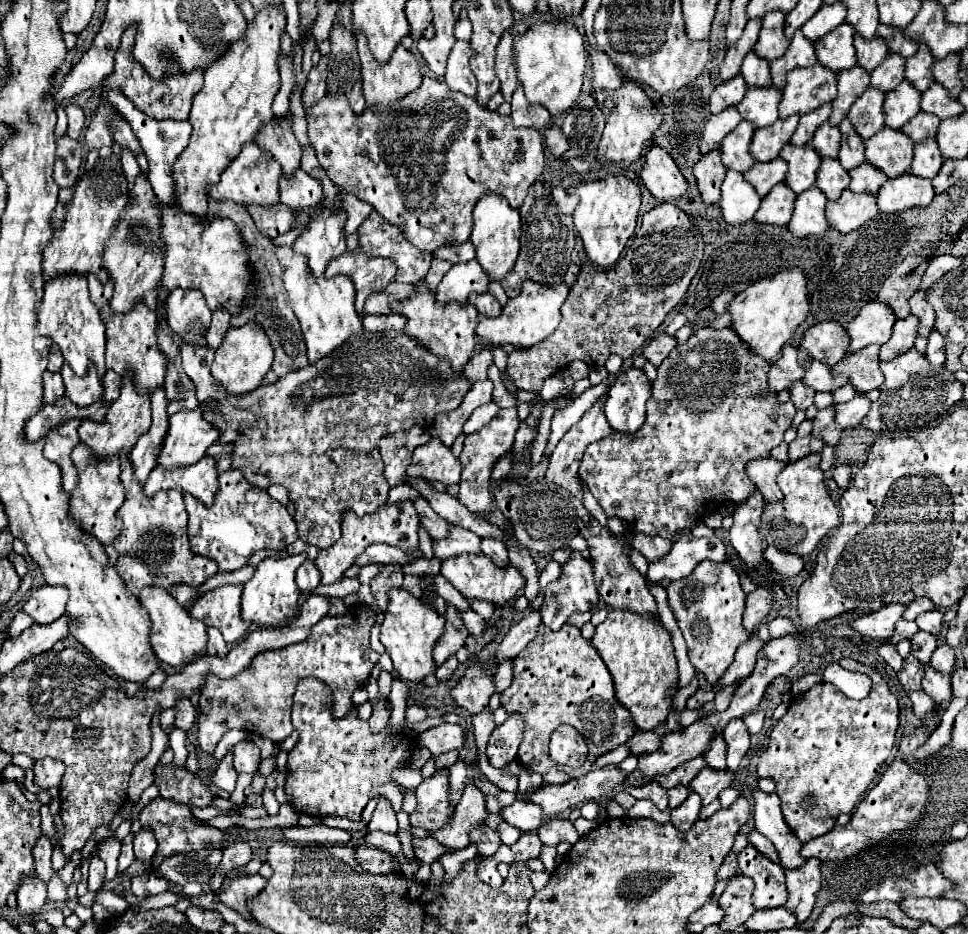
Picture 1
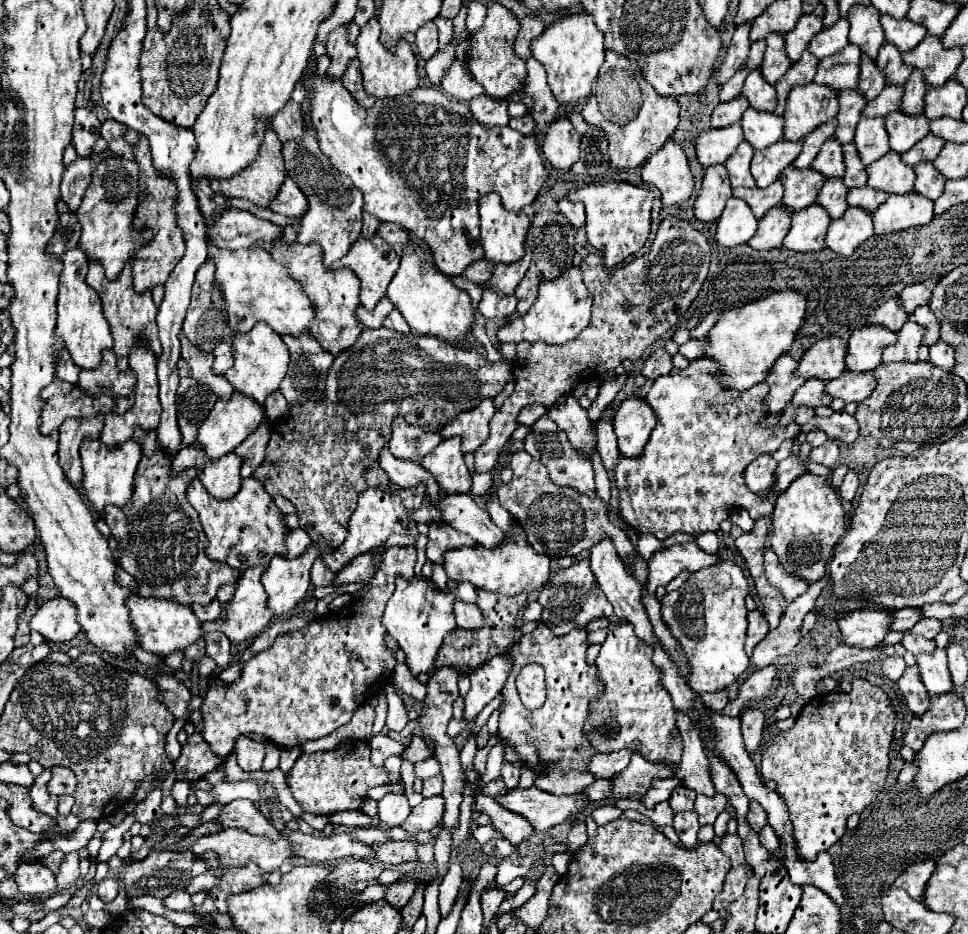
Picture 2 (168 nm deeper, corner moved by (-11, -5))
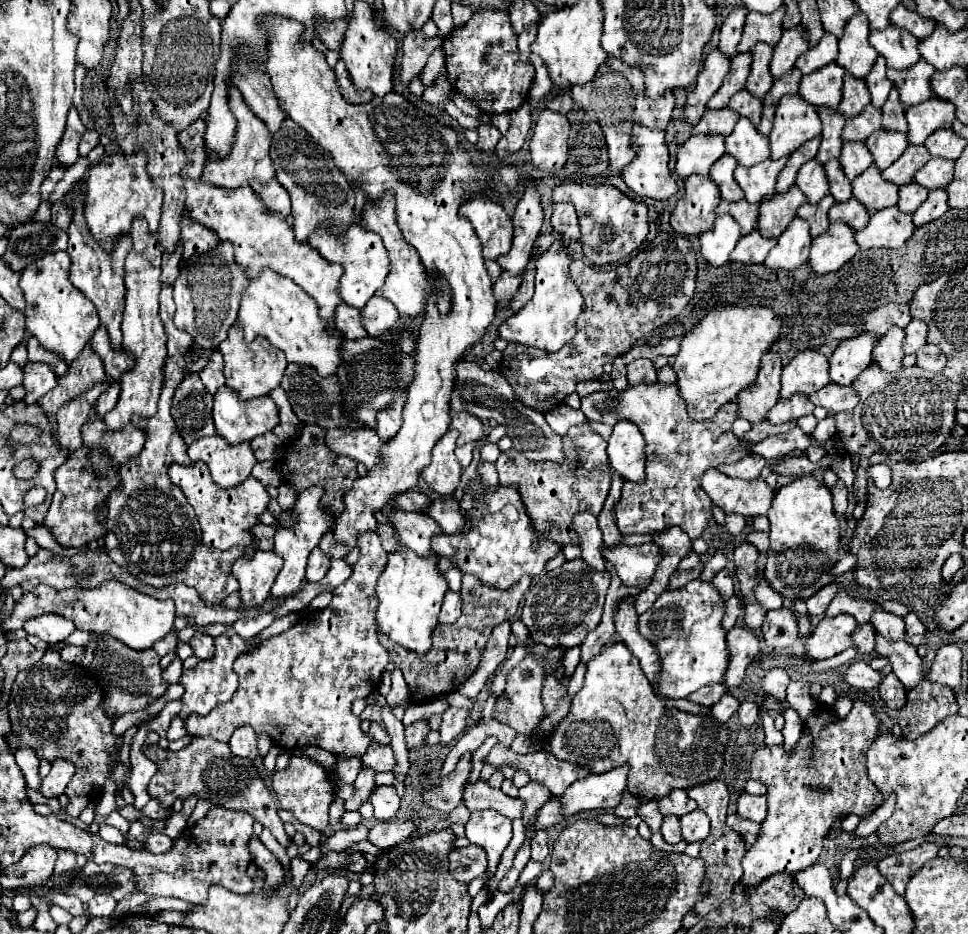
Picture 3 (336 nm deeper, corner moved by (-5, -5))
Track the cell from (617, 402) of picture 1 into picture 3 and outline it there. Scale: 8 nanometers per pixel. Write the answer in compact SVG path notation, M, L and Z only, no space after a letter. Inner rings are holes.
M621 421L613 427L609 447L609 465L625 481L643 483L645 481L645 443L643 435L629 421Z

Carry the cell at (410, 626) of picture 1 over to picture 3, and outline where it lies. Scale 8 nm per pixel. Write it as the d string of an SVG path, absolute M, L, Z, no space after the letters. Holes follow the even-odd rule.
M399 549L389 553L387 567L377 579L379 609L375 619L379 627L385 631L385 635L389 635L389 639L409 651L415 651L417 655L425 655L425 651L431 647L431 633L439 623L437 617L441 603L449 589L443 573L437 569L437 561L439 557L433 551L429 557L419 557L409 549Z

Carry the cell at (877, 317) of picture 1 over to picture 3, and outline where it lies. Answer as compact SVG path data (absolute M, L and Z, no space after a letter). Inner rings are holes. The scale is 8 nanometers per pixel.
M861 333L857 337L839 343L835 353L829 357L829 375L837 385L851 385L859 373L871 365L871 351L877 343L875 335Z

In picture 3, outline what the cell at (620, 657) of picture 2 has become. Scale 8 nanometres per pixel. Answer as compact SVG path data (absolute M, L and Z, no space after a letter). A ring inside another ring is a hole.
M615 643L603 647L603 651L589 661L585 683L573 697L571 713L549 733L547 751L561 761L569 761L579 767L587 765L591 773L605 773L627 763L629 793L641 801L661 799L669 795L671 789L691 789L717 779L721 775L723 753L729 743L729 725L717 721L713 715L693 715L675 708L674 715L669 714L669 707L653 695L651 683L639 667L639 659L623 643Z

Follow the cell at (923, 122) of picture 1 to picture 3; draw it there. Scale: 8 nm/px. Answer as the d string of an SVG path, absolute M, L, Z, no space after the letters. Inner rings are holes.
M925 145L921 147L907 147L905 153L893 163L889 165L885 171L881 171L883 179L901 187L901 185L907 185L913 181L913 175L915 171L919 171L927 161L929 161L929 153L925 151Z

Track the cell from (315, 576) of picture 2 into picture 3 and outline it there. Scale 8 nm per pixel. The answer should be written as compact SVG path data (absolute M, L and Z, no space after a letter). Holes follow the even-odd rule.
M315 547L309 555L309 563L307 563L307 573L305 573L305 579L307 581L321 581L325 577L329 569L329 557L319 549Z

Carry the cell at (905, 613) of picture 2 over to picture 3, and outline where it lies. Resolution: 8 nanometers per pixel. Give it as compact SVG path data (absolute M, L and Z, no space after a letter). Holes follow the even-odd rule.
M865 623L861 627L857 627L851 635L853 639L853 649L857 653L871 653L873 651L873 639L875 639L875 633L873 633L873 625L871 623Z

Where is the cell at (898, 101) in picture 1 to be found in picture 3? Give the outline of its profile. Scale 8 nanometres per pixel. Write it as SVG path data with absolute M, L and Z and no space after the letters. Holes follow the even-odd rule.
M875 131L867 141L867 149L873 155L873 163L879 171L887 169L895 159L903 155L909 143L905 143L905 133L893 133L893 131Z

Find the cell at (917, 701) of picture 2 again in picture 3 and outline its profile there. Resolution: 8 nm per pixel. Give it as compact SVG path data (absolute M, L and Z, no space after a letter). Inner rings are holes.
M889 673L881 683L879 683L879 697L885 701L887 707L891 709L901 709L905 705L905 687L901 681L895 679L893 673Z

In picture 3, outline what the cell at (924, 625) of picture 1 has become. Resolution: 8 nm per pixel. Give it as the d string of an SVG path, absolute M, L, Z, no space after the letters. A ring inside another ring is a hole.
M907 613L903 621L905 621L905 641L911 643L913 647L919 647L927 633L925 625L919 621L919 617L915 613Z

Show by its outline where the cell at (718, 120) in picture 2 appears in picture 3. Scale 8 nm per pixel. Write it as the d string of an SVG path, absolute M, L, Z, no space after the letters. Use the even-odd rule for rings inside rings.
M727 107L721 111L705 111L705 115L697 123L697 127L693 127L691 133L693 135L703 135L703 133L729 135L735 123L737 123L737 115L733 115L733 111L729 111Z

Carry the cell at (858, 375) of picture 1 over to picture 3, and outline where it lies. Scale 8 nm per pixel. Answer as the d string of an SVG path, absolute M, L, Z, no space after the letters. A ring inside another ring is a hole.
M829 383L821 391L815 391L813 395L809 395L809 401L817 407L827 409L829 413L853 411L859 403L857 395L853 395L853 387L837 387L835 383Z

